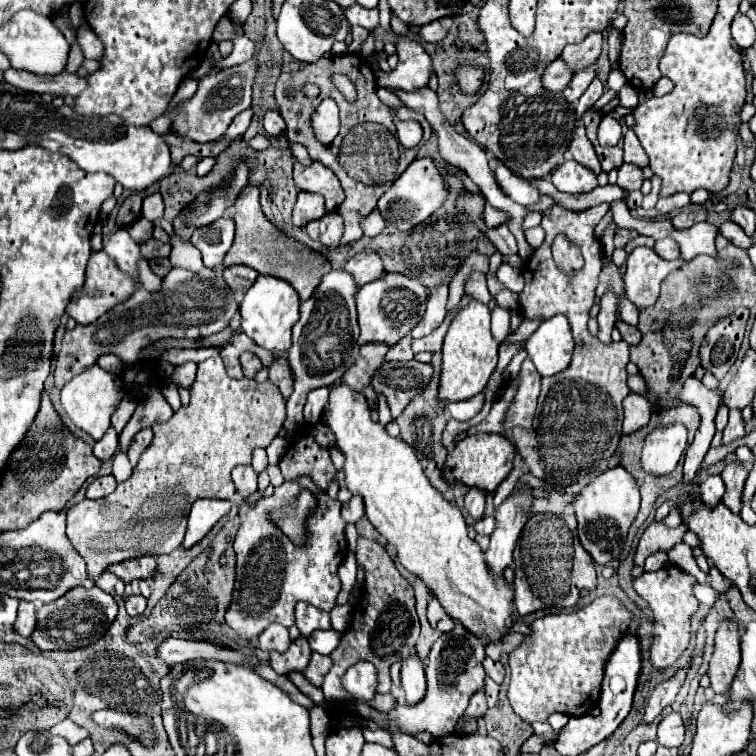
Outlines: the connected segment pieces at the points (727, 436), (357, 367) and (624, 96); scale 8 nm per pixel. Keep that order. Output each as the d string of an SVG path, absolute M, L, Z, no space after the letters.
M729 411L729 423L723 431L723 439L721 439L721 445L727 445L735 439L741 439L745 435L745 423L741 419L741 411Z
M367 343L367 347L361 347L355 363L351 363L347 375L343 375L343 383L363 391L369 385L375 369L383 363L387 351L389 347L383 347L383 343Z
M625 85L623 89L621 89L621 105L623 107L635 107L637 105L637 97L639 97L639 91L635 89L635 87L631 87L631 85Z

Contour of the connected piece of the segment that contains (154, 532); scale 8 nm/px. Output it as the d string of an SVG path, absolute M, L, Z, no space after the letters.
M221 357L199 363L197 379L191 385L191 403L185 409L175 411L167 423L151 427L153 441L143 451L139 463L133 469L133 475L125 483L119 483L109 497L97 501L83 499L81 503L67 509L67 537L77 553L85 559L89 579L97 581L101 573L105 573L113 563L143 555L171 553L177 549L185 537L187 517L193 501L201 497L233 499L235 485L231 481L231 469L237 465L249 465L253 449L267 449L283 427L283 419L285 399L271 381L257 383L247 377L231 379L223 367Z

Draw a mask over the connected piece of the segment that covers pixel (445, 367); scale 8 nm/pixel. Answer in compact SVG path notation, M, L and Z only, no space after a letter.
M471 301L465 309L459 311L457 319L451 323L445 343L443 343L443 359L441 359L441 381L439 381L439 405L465 401L477 393L481 393L497 367L497 341L491 337L491 311L487 305Z

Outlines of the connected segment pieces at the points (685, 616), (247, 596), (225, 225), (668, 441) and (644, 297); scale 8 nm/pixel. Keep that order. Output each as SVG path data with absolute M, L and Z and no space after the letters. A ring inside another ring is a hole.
M663 565L659 571L643 573L633 581L633 589L639 597L643 597L653 611L653 645L651 645L651 665L653 669L667 669L675 665L675 661L683 655L691 639L691 617L699 609L699 601L693 595L693 585L697 579L679 569L677 565Z
M297 479L295 483L283 483L273 491L273 495L261 497L255 505L247 505L243 501L239 505L239 517L241 527L235 537L235 589L231 605L225 613L225 621L241 639L257 639L271 623L291 627L295 623L293 607L297 601L311 603L323 611L331 611L335 607L337 595L341 591L337 569L347 555L345 521L341 519L339 501L333 501L329 495L321 495L311 479ZM299 489L309 489L317 499L313 515L309 515L305 521L305 547L293 545L267 519L267 513L273 507L283 507L285 503L293 501Z
M223 217L211 223L211 227L199 227L199 231L193 233L191 243L201 251L205 267L219 267L223 263L223 257L233 243L233 231L233 219Z
M683 423L661 425L645 437L641 467L645 473L655 477L669 475L677 467L685 449L687 449L685 425Z
M637 247L625 265L625 295L631 303L635 303L637 309L645 309L655 305L659 297L659 285L673 269L681 267L685 261L677 259L671 263L665 263L665 259L659 259L653 249L649 247Z

